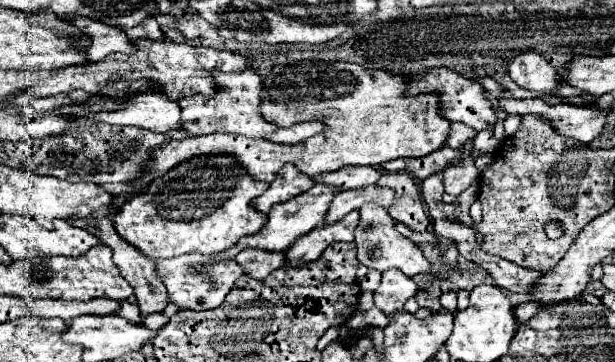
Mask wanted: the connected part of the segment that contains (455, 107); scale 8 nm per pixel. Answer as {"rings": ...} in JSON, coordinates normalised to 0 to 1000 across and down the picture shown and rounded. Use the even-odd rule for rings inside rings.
{"rings":[[[711,188],[694,199],[688,215],[668,215],[668,243],[665,260],[681,260],[681,254],[714,254],[717,260],[717,315],[724,315],[727,331],[733,337],[753,337],[759,348],[766,348],[769,359],[782,365],[782,359],[795,359],[808,343],[808,309],[798,293],[798,276],[789,265],[785,238],[772,221],[763,221],[737,193],[727,188]]]}

